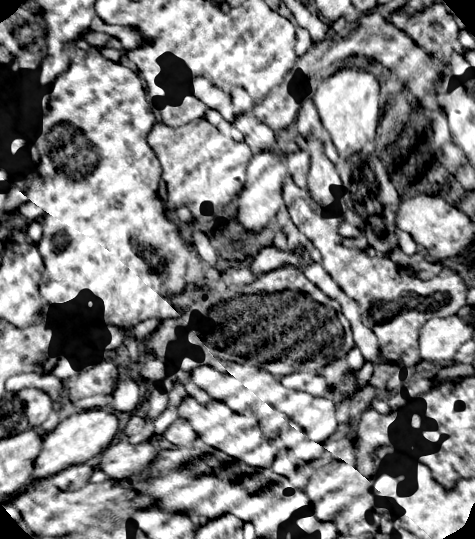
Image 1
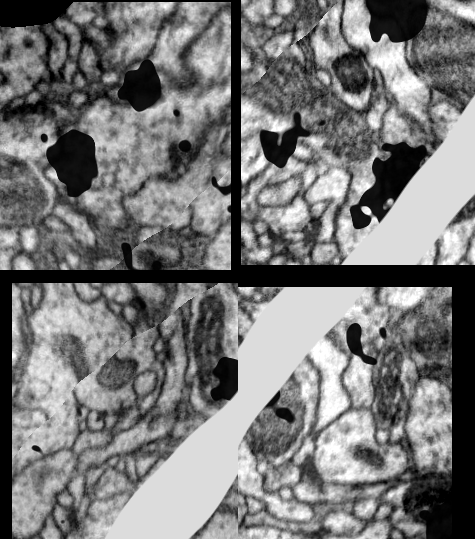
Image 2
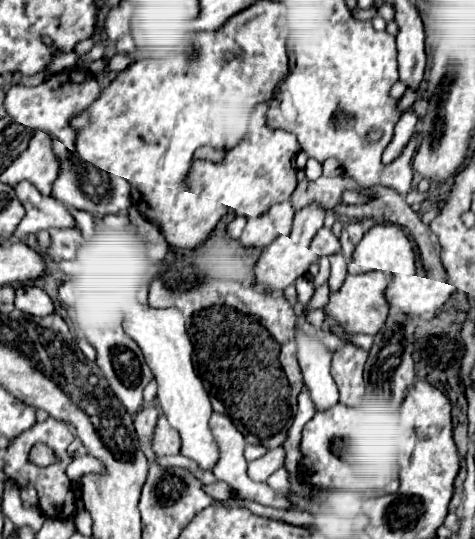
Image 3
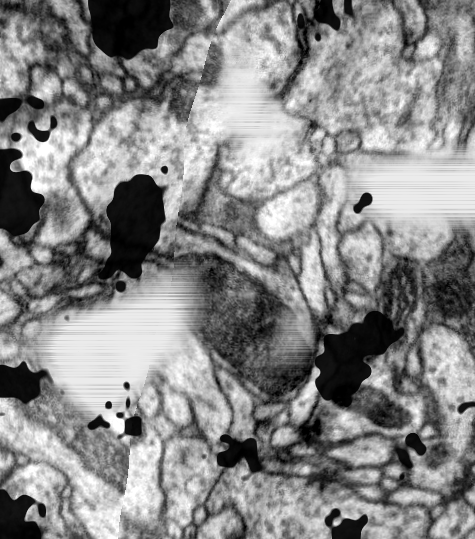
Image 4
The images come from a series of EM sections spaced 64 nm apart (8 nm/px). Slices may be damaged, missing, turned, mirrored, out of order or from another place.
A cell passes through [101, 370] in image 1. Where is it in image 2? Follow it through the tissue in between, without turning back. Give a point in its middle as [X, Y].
[257, 12]

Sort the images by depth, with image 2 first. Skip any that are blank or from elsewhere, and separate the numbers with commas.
2, 3, 4, 1

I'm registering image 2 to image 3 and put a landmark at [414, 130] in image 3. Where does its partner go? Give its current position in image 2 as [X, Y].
[187, 371]

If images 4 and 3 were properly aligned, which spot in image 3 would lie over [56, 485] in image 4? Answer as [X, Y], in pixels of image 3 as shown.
[66, 443]

